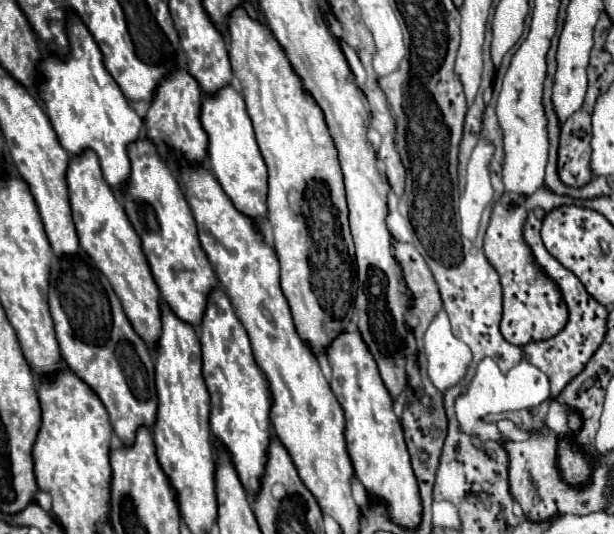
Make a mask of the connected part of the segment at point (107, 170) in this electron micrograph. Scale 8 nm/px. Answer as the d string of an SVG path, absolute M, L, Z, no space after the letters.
M71 17L67 23L67 33L71 53L67 59L47 55L41 61L41 83L37 87L37 97L39 101L43 101L63 149L71 155L79 155L85 149L95 151L101 161L105 181L115 191L123 191L131 177L127 147L139 139L143 121L123 97L115 79L109 75L103 53L99 51L99 45L95 43L87 27L77 17Z

